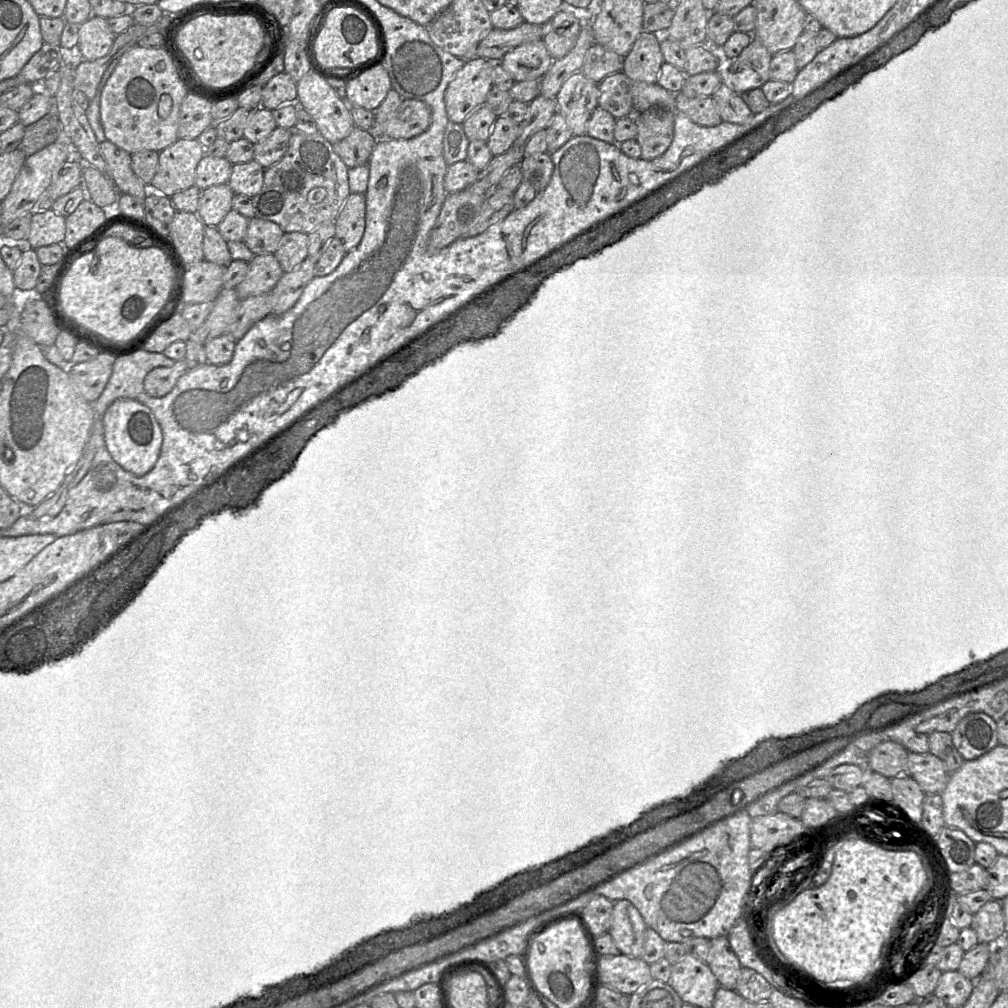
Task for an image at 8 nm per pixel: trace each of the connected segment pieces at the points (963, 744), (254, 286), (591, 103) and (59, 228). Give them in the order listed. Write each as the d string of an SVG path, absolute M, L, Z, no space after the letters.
M984 713L966 716L951 737L954 748L964 761L975 760L999 745L997 722Z
M259 254L248 263L248 271L244 280L235 288L238 298L271 293L284 271L274 254Z
M583 72L573 73L561 86L555 100L557 112L566 120L572 134L586 134L587 122L598 106L598 83Z
M52 209L35 210L26 246L34 250L52 244L62 244L65 238L65 218Z

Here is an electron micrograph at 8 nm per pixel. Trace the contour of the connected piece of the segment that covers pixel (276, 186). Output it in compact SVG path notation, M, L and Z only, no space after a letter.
M292 130L289 146L284 156L266 168L261 190L252 197L254 215L278 224L284 232L309 234L325 221L335 221L347 197L351 193L348 167L334 150L334 146L319 131L314 134Z

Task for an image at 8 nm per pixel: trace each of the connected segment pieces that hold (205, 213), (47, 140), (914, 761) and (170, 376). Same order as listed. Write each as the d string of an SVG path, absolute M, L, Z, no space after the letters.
M228 184L214 185L201 191L197 215L205 226L218 226L232 209L233 196Z
M55 111L49 112L37 122L26 127L19 149L26 156L30 156L59 138L63 138L62 124Z
M929 752L908 754L908 775L926 795L941 794L950 776L944 761Z
M185 360L176 361L172 367L155 368L146 375L144 390L151 397L164 397L172 391L178 379L189 370Z

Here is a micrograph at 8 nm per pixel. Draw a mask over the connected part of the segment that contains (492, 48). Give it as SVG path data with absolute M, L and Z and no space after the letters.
M523 22L512 29L493 28L476 49L476 55L490 61L500 61L510 50L526 42L543 40L546 24L536 25Z

